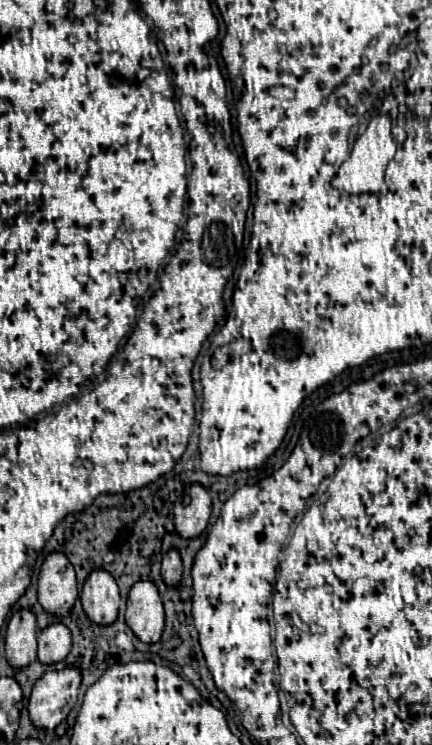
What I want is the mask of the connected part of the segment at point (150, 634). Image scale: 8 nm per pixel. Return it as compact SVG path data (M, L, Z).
M137 581L129 589L125 619L143 643L157 643L161 639L165 627L165 613L163 601L153 581Z

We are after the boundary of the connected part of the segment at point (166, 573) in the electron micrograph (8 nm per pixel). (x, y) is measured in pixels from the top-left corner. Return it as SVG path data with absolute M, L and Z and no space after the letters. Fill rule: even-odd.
M169 549L163 557L161 563L161 575L163 581L171 587L175 587L181 581L181 573L183 573L183 563L181 563L181 555L177 549Z

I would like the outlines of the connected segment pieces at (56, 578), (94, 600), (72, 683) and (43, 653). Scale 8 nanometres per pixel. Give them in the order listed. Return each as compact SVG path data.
M49 553L39 571L39 603L45 611L61 617L67 615L77 599L75 569L63 553Z
M93 569L81 589L81 603L93 623L109 625L119 613L119 587L105 569Z
M63 667L47 671L29 697L29 717L35 727L55 729L73 709L81 687L81 669Z
M51 623L39 633L39 661L41 663L57 663L63 661L71 649L71 631L63 623Z

